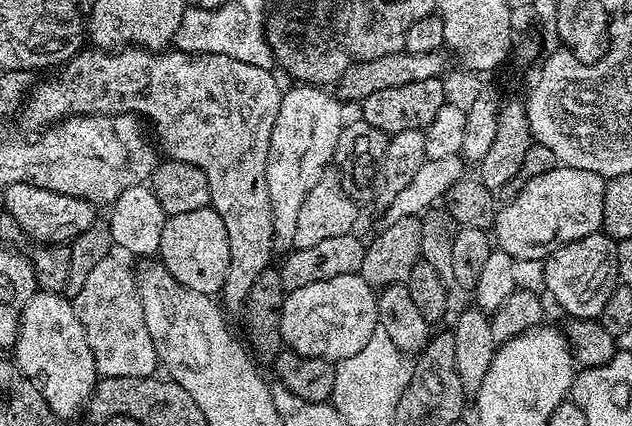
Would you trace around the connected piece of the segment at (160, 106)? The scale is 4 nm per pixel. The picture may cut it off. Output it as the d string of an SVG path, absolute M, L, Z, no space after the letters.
M130 45L116 52L82 48L56 71L58 74L50 82L38 81L34 85L21 103L19 119L25 129L22 131L40 132L54 122L74 118L76 114L136 114L142 120L150 118L157 133L155 142L160 153L175 162L195 164L195 168L207 176L209 205L223 219L229 245L227 280L221 289L219 302L226 311L237 312L244 307L255 280L271 266L275 257L271 196L267 196L267 156L275 116L279 116L283 86L277 83L271 71L263 66L243 64L243 60L231 60L231 56L186 54L176 48L160 52Z

